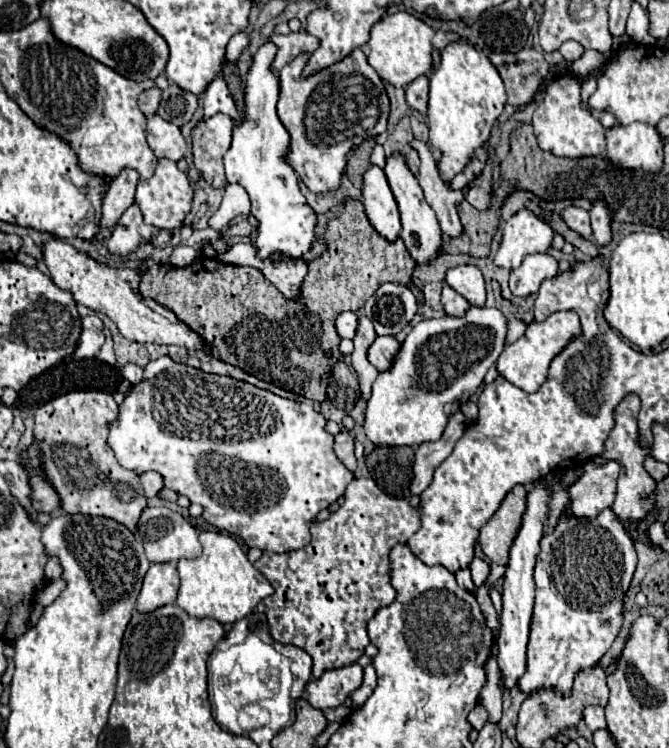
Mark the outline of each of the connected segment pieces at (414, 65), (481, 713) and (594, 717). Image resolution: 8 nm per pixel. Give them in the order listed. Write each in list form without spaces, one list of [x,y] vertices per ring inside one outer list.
[[[408,12],[384,16],[378,24],[374,24],[370,32],[368,64],[380,74],[382,80],[390,82],[394,88],[406,88],[418,76],[432,72],[432,36],[434,30]]]
[[[478,704],[478,706],[468,714],[468,722],[470,722],[470,726],[472,726],[474,730],[480,730],[480,728],[488,722],[488,712],[484,710],[482,704]]]
[[[592,708],[592,712],[584,712],[582,716],[584,716],[586,726],[588,726],[592,732],[596,732],[596,730],[600,730],[600,728],[606,728],[604,710],[596,710],[596,708]]]

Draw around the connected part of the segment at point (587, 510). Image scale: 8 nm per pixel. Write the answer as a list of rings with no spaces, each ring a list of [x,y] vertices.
[[[586,462],[582,476],[568,488],[570,504],[568,516],[574,518],[596,518],[602,510],[610,508],[616,496],[616,478],[620,466],[618,462],[596,464]]]

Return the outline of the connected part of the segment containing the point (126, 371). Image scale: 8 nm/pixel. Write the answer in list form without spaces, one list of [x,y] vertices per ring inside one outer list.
[[[126,364],[126,366],[122,366],[122,368],[120,368],[120,372],[122,372],[122,376],[124,376],[130,384],[140,384],[140,382],[142,382],[142,378],[144,378],[142,368],[140,368],[140,366],[136,366],[136,364]]]

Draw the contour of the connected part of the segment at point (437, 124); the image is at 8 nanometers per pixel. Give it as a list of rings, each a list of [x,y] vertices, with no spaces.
[[[452,42],[440,52],[440,56],[442,62],[430,76],[428,128],[430,144],[442,150],[442,160],[438,164],[440,176],[452,180],[472,160],[470,156],[474,150],[488,140],[494,122],[504,112],[506,92],[498,70],[492,66],[488,56],[472,44]]]

